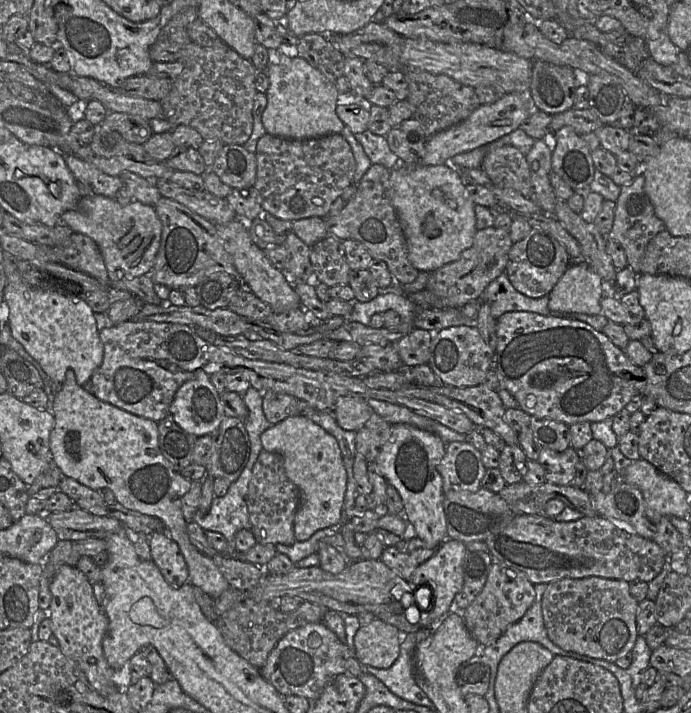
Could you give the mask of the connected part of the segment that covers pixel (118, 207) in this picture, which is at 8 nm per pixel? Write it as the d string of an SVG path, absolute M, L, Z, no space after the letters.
M102 195L82 197L75 209L68 210L61 216L63 224L75 233L87 235L98 245L108 271L110 282L130 280L145 274L150 274L160 246L162 223L154 207L134 200L128 205L119 204L114 198Z

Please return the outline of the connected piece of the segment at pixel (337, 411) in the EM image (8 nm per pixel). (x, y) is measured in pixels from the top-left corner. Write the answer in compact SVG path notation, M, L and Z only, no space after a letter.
M356 397L339 399L333 406L334 418L344 430L358 431L374 413L367 400Z

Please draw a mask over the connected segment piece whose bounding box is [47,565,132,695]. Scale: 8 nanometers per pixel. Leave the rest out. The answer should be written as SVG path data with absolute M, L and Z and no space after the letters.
M60 566L49 586L51 602L47 610L53 636L61 652L85 675L87 681L102 695L126 693L131 683L128 663L118 669L111 668L103 653L102 642L108 629L104 609L97 602L92 585L76 567Z

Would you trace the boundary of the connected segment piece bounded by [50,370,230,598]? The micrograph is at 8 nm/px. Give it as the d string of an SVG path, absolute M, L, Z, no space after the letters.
M73 370L67 371L62 384L52 404L55 423L50 434L50 451L63 476L91 490L108 489L123 507L159 519L185 558L188 582L213 598L220 596L230 584L212 558L199 551L189 538L181 499L189 491L191 481L175 471L162 455L157 422L99 400L77 384Z

